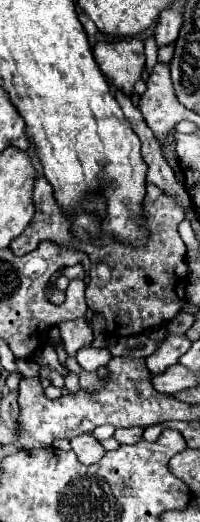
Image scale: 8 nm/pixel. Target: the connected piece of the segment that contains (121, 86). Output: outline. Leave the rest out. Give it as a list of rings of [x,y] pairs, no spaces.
[[[135,38],[119,42],[99,42],[93,54],[111,86],[131,96],[133,86],[141,80],[145,68],[143,42]]]

